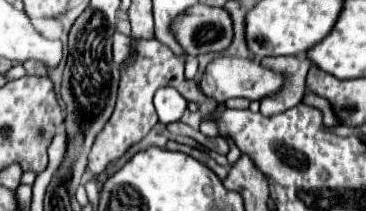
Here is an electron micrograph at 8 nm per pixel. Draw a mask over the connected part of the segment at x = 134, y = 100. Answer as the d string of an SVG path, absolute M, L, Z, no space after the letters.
M157 39L139 41L135 51L129 55L127 61L131 65L121 73L115 111L113 111L111 119L107 121L107 125L101 129L101 133L95 137L95 143L93 143L91 153L89 153L87 167L89 167L91 173L101 173L107 163L111 163L113 159L119 159L131 145L139 143L153 129L153 125L157 123L157 111L153 107L153 95L159 87L171 85L171 87L179 89L179 93L183 93L183 97L187 101L195 101L199 105L199 111L201 111L203 117L209 117L211 111L217 107L215 101L207 99L203 95L203 91L197 89L197 79L191 79L191 81L185 79L185 75L183 75L185 61L179 61L179 57L175 57L171 53L171 49L167 49Z

